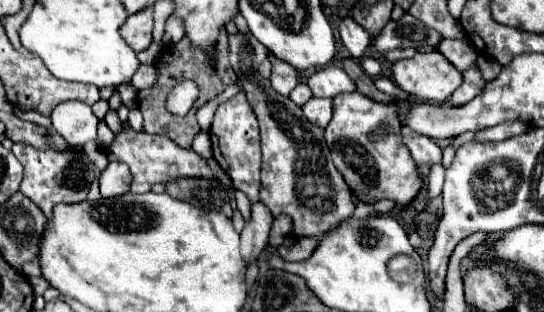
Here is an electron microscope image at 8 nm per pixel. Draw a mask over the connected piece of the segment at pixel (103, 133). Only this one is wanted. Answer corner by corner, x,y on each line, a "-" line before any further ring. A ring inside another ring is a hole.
101,120
101,122
99,122
99,136
97,136
99,144
101,144
103,148
109,148
111,142
113,142
113,138
115,138
115,134
113,134
113,132
109,130
109,126

